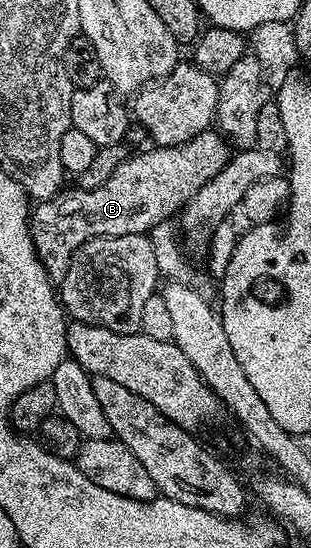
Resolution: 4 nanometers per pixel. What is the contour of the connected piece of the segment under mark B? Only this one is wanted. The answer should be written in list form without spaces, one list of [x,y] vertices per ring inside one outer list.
[[[213,127],[183,144],[156,146],[150,150],[127,157],[97,188],[65,189],[34,206],[30,214],[32,241],[38,261],[48,271],[51,281],[60,283],[64,279],[74,252],[88,239],[150,234],[213,179],[233,154],[228,140]]]

